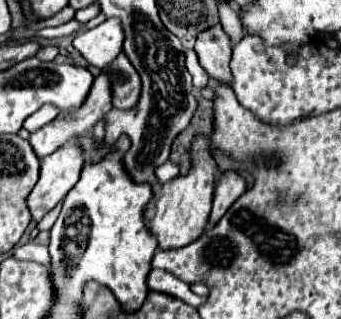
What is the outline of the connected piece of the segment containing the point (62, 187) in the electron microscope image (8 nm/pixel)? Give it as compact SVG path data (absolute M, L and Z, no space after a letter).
M65 144L41 160L39 182L27 196L27 208L35 222L39 222L65 198L79 180L81 168L83 152L75 144Z

